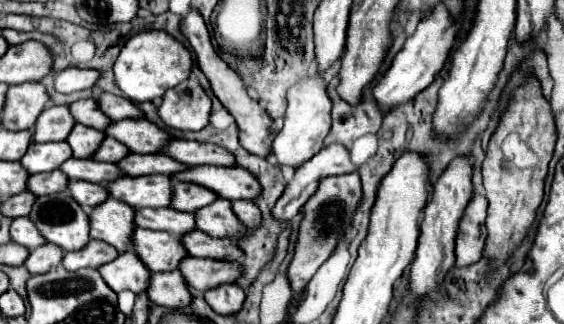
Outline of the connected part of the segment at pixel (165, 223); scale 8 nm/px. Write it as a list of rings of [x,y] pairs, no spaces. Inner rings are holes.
[[[142,207],[142,209],[136,209],[134,223],[136,223],[136,227],[168,231],[176,237],[182,237],[184,233],[196,229],[192,213],[182,213],[182,211],[176,211],[172,207],[158,207],[158,209]]]

